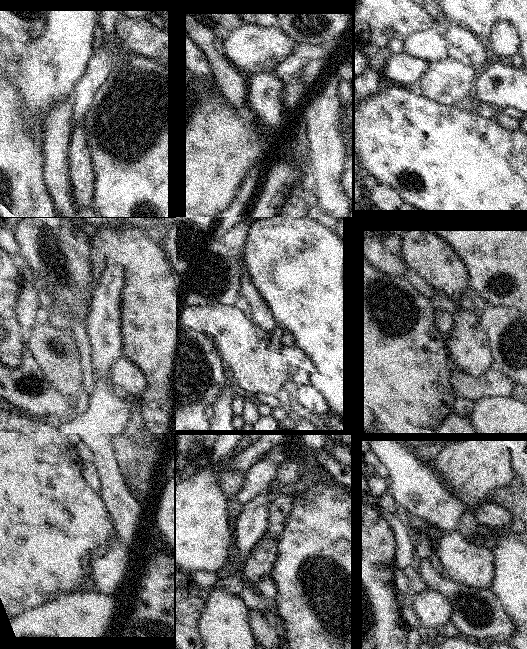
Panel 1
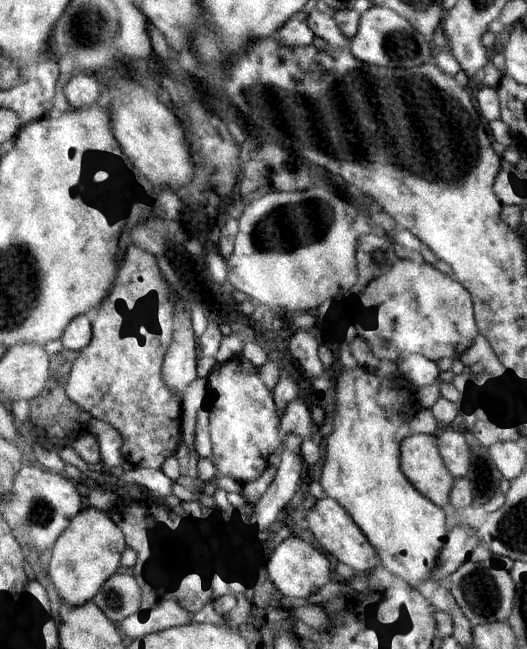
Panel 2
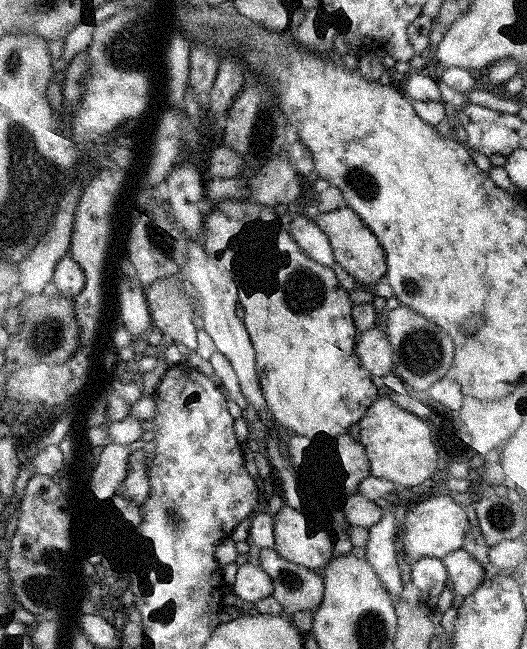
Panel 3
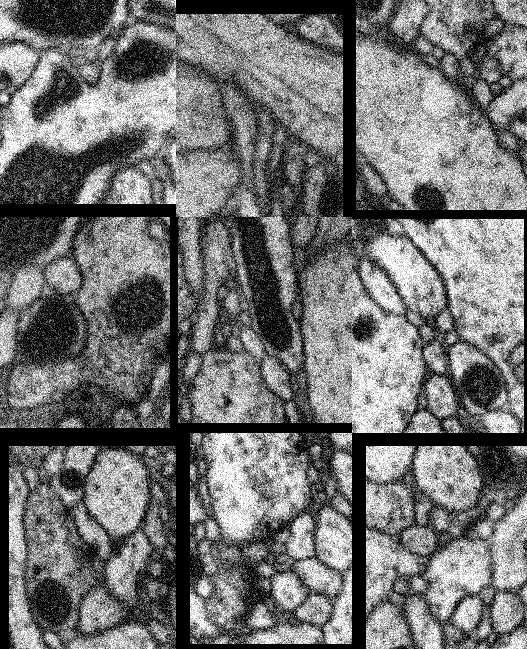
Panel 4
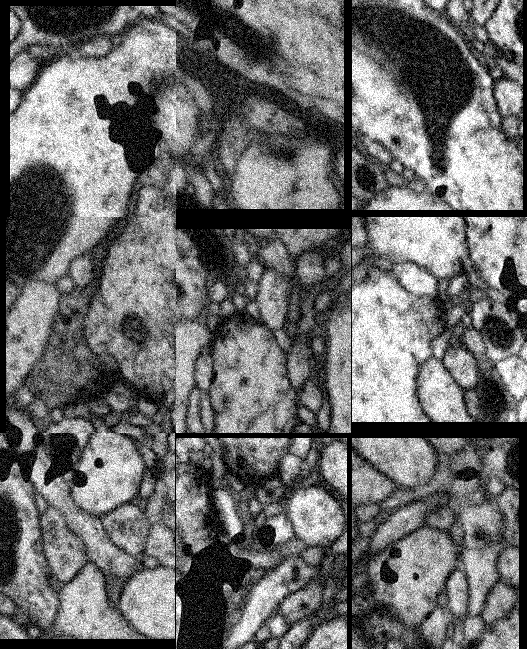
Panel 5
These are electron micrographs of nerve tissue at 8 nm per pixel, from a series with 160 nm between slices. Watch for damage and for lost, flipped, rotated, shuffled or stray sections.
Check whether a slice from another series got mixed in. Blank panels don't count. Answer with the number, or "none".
none

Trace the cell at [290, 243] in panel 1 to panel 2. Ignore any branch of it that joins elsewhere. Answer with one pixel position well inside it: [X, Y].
[362, 469]

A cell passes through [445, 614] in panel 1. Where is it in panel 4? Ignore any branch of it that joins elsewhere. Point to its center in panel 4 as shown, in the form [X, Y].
[287, 592]

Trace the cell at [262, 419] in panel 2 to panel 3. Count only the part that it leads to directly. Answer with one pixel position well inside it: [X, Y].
[203, 492]

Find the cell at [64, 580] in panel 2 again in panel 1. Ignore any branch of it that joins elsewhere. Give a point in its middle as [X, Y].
[192, 525]

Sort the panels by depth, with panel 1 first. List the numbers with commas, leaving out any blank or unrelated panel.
1, 3, 4, 5, 2

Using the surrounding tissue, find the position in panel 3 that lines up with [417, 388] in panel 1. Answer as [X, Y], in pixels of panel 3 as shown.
[327, 380]

